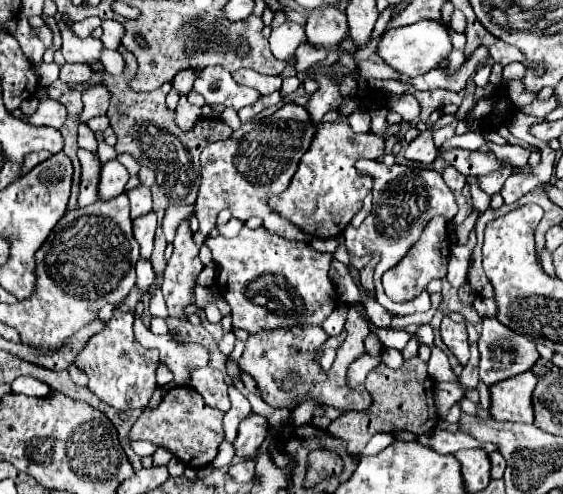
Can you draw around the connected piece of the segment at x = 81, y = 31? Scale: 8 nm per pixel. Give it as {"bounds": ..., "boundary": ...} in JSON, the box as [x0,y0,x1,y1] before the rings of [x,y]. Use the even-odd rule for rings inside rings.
{"bounds":[71,16,101,38],"boundary":[[[96,16],[87,17],[80,22],[73,23],[71,29],[79,38],[86,38],[91,35],[94,29],[101,26],[101,22],[101,19]]]}

